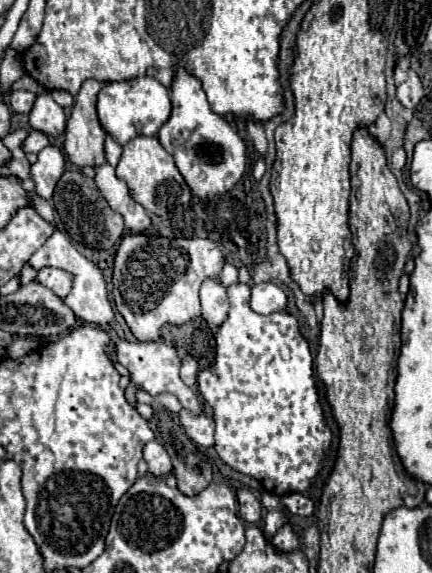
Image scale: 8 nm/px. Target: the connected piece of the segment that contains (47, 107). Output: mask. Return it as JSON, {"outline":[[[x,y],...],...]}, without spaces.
{"outline":[[[41,93],[29,113],[29,125],[45,135],[61,135],[67,125],[67,117],[63,113],[63,107],[53,101],[49,93]]]}

